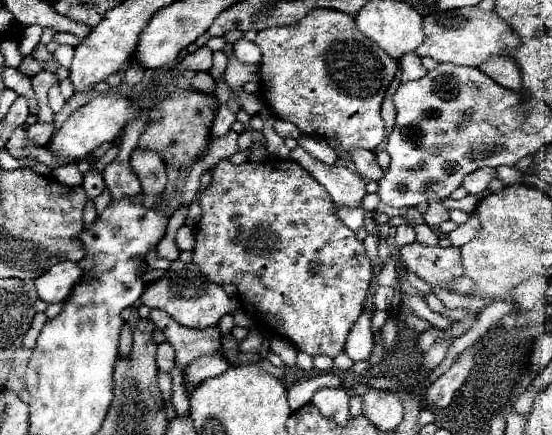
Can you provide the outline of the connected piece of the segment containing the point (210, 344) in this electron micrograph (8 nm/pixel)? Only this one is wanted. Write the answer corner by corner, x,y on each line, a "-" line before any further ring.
152,310
150,320
164,332
166,342
170,342
176,350
176,362
184,370
188,362
198,356
214,354
222,346
222,336
216,326
212,328
186,328
174,322
164,310

